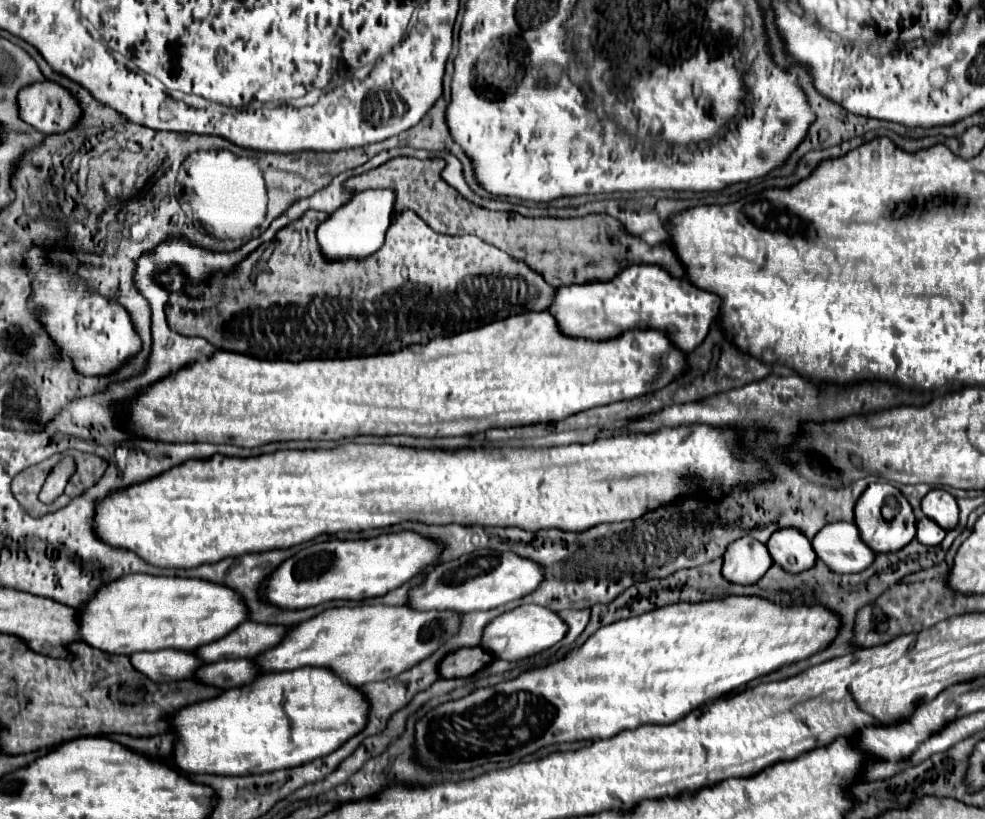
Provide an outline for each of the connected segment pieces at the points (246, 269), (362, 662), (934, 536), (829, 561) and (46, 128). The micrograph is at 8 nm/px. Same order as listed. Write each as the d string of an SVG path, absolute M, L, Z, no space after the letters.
M318 210L304 212L298 220L278 230L274 242L258 246L254 252L250 252L250 256L234 266L232 272L216 272L204 282L190 280L180 266L160 270L154 276L154 282L158 286L166 288L168 292L182 290L190 298L206 302L206 306L198 312L166 304L164 310L170 328L182 336L200 336L218 350L240 352L262 360L288 358L288 342L290 360L294 362L304 358L352 358L396 352L410 344L424 344L430 340L430 328L432 338L436 338L458 334L460 328L478 328L514 314L546 310L556 292L554 288L544 284L542 276L530 272L526 264L510 260L510 256L504 256L504 252L500 252L498 248L478 240L476 236L436 234L428 224L424 224L418 214L410 210L404 210L392 220L386 232L386 244L374 256L368 256L366 260L330 262L320 254L320 250L316 250L314 240L314 230L326 216L328 214Z
M406 604L386 606L340 606L296 624L290 634L272 650L256 656L262 672L282 672L302 666L326 666L338 672L348 684L364 686L374 680L398 676L432 656L448 638L460 632L462 614L454 610L420 612Z
M920 518L916 522L916 540L926 544L926 546L936 546L944 540L946 530L938 528L938 524L934 524L934 520L928 518Z
M852 522L826 524L826 528L812 538L812 548L818 558L838 574L840 570L862 572L874 560L874 552L862 544L858 528Z
M36 82L20 92L20 112L26 122L36 126L42 134L60 134L72 130L80 118L82 108L70 90L54 82Z

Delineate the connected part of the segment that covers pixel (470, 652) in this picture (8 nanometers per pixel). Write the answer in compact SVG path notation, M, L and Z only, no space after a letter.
M482 646L464 648L442 660L440 674L442 674L442 678L468 678L468 676L476 674L478 670L486 668L492 660L494 660L494 656L488 650L484 650Z

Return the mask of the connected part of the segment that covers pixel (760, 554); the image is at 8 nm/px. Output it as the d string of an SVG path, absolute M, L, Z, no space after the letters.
M744 536L726 550L722 576L734 584L754 584L770 566L772 558L766 546L758 540L750 540L750 536Z

